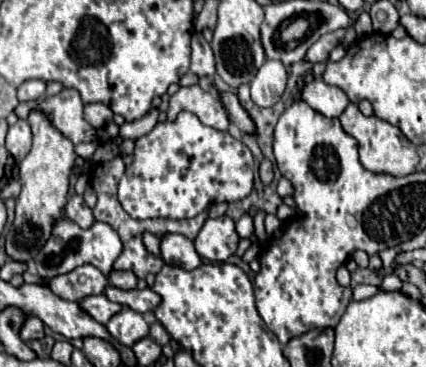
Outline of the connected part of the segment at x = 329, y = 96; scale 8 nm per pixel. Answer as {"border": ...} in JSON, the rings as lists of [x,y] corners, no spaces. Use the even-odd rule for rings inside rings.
{"border":[[[325,83],[305,85],[303,101],[327,117],[339,117],[345,111],[345,107],[349,105],[349,99],[343,89],[337,89],[333,85],[325,85]]]}

